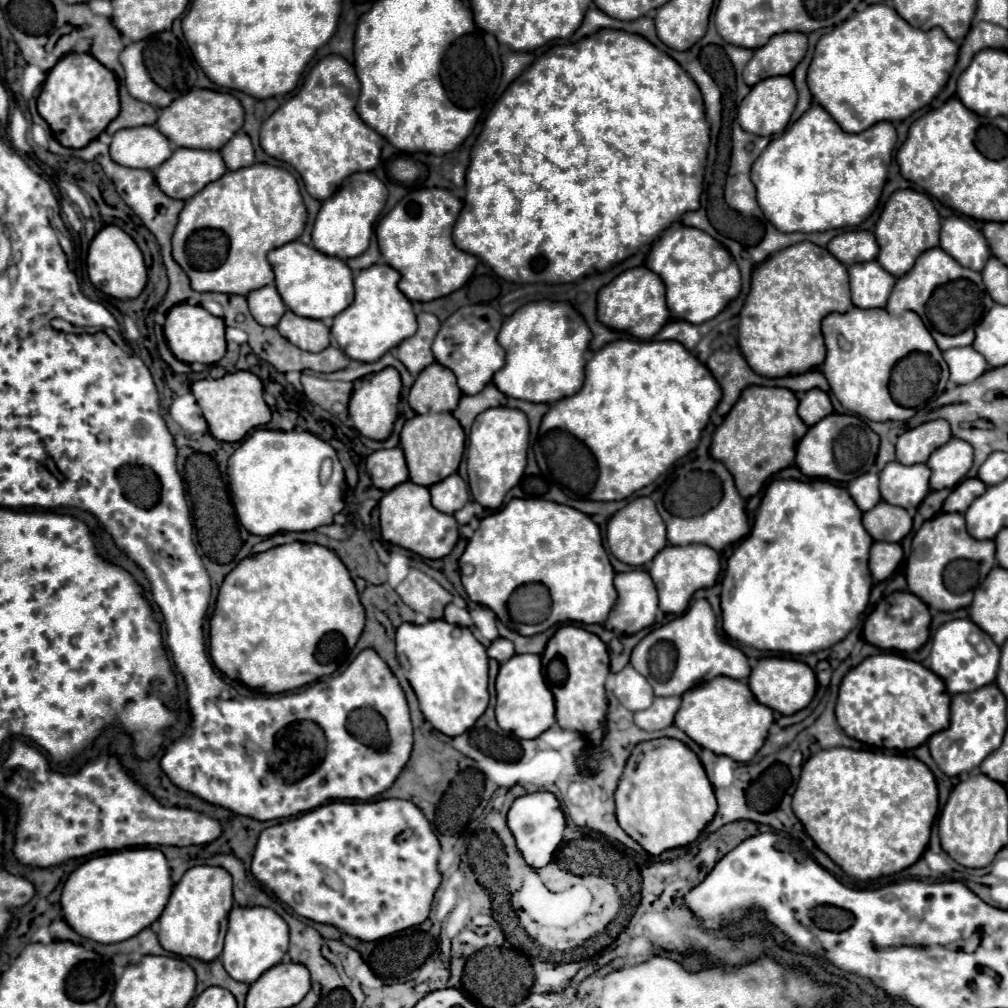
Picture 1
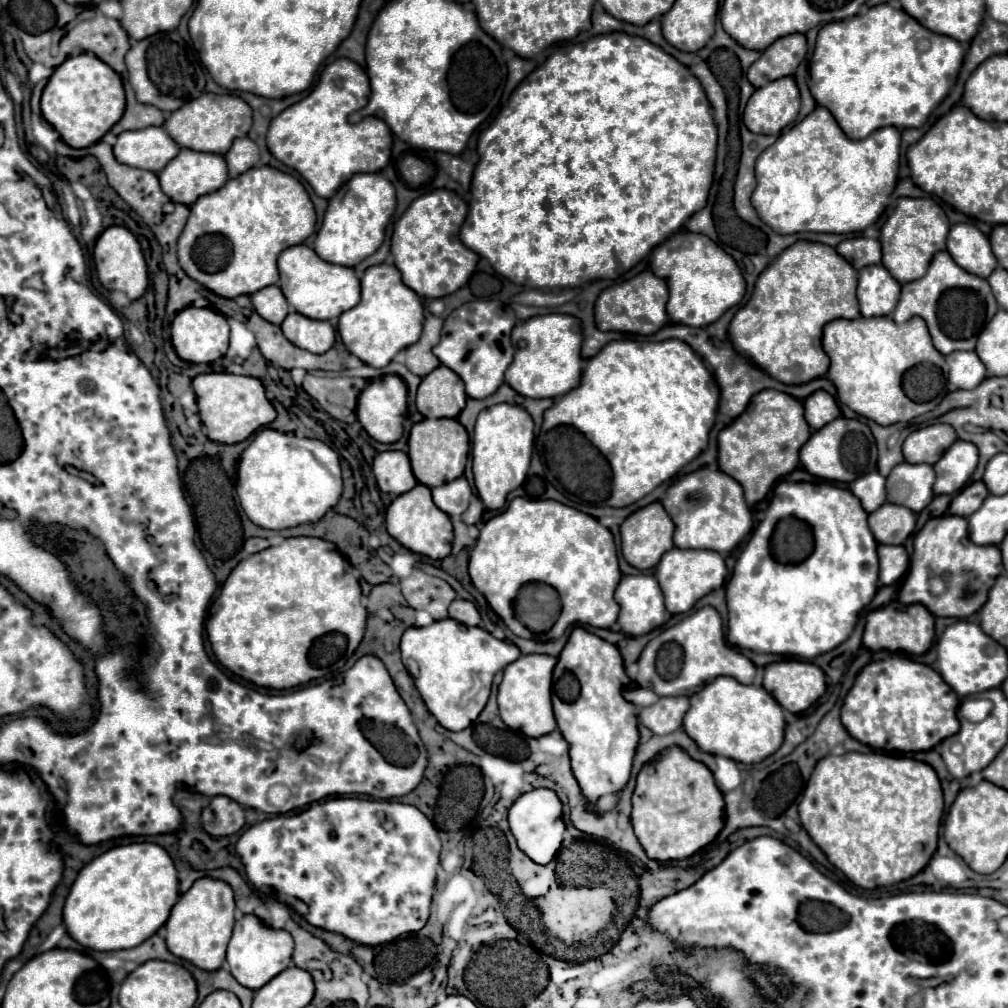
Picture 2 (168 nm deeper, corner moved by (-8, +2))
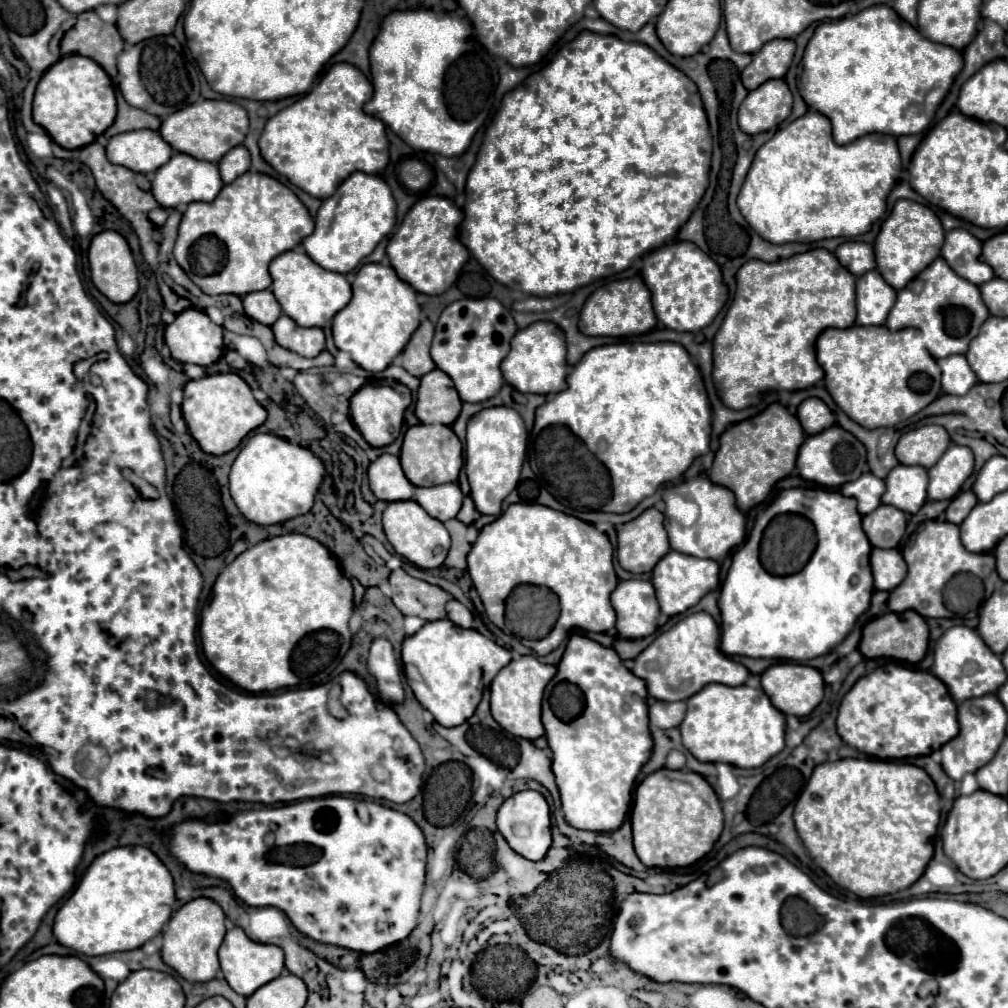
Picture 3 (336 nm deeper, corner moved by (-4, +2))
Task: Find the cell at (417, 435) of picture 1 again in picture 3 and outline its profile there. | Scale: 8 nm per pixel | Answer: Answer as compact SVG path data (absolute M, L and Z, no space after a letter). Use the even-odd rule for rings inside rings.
M414 425L404 435L400 463L402 463L404 475L408 477L408 481L412 481L412 485L432 487L442 483L454 483L464 465L462 443L454 435L454 431L446 425Z

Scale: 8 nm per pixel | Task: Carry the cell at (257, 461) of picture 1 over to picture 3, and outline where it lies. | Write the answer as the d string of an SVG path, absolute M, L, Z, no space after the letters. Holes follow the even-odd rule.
M258 433L240 449L230 469L230 495L240 513L258 525L274 525L312 509L324 477L322 461L308 449L270 433Z

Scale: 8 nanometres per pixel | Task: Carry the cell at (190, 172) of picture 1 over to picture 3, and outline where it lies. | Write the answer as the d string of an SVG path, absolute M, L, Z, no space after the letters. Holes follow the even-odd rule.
M174 153L168 161L168 165L162 165L156 171L156 177L152 181L152 195L154 199L160 203L160 207L164 209L180 209L188 203L194 201L214 201L216 195L222 189L222 179L218 173L218 165L216 163L208 163L208 161L198 161L190 155L184 153Z

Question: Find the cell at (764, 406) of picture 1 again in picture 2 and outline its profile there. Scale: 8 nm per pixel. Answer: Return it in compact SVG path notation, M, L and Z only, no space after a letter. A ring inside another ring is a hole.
M760 391L752 397L748 409L724 427L718 435L718 465L744 487L750 505L762 501L774 481L798 467L798 451L808 441L810 427L804 421L802 403L786 393Z

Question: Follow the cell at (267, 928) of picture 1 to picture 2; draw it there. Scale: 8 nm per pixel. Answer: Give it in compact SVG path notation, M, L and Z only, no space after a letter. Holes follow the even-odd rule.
M244 915L234 925L234 935L228 943L226 961L230 965L230 973L236 977L236 981L240 981L240 985L256 991L262 985L266 985L272 977L282 973L286 967L290 967L292 951L294 951L294 941L286 929L272 929L256 915Z

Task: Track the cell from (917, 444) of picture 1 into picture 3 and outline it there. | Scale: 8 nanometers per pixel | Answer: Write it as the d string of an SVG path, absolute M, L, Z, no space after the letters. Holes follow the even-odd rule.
M924 425L904 433L896 445L896 457L902 465L920 465L930 469L948 449L950 437L940 425Z

